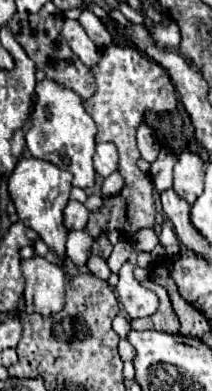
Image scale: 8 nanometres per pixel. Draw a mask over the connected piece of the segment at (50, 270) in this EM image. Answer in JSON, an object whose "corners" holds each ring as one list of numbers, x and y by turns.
{"corners":[[42,256,22,260,22,272,26,280,24,300,26,312,54,314,64,308,64,270,56,264,46,262]]}

